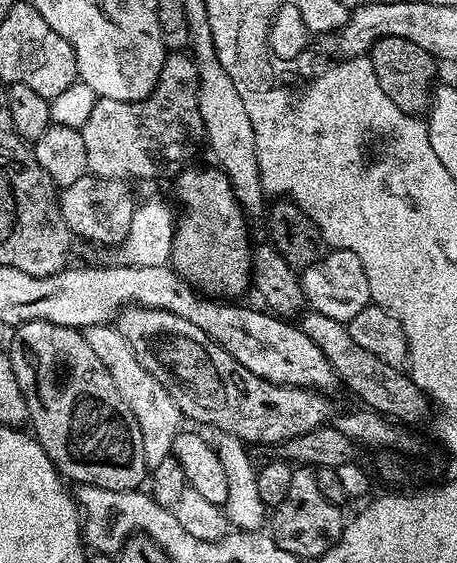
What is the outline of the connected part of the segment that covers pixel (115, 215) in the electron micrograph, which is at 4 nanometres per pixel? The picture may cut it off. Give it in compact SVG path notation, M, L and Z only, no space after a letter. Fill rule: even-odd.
M88 172L71 186L58 191L59 211L76 239L88 238L91 242L104 242L118 248L126 240L130 221L137 207L137 199L131 195L128 183L122 178L98 178Z

